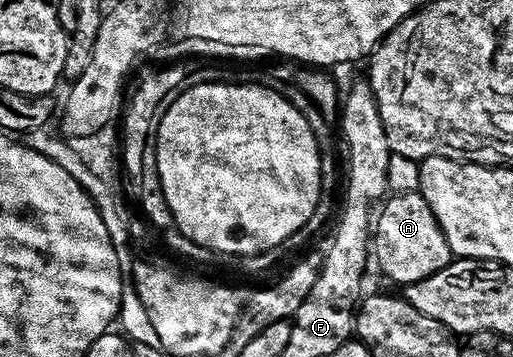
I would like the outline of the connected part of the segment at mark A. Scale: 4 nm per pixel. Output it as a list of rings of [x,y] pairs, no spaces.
[[[395,193],[388,196],[382,205],[383,210],[380,213],[378,210],[373,225],[373,257],[379,260],[384,275],[396,281],[396,286],[402,287],[417,279],[425,279],[452,261],[453,254],[443,228],[437,223],[429,203],[425,203],[422,193]]]

